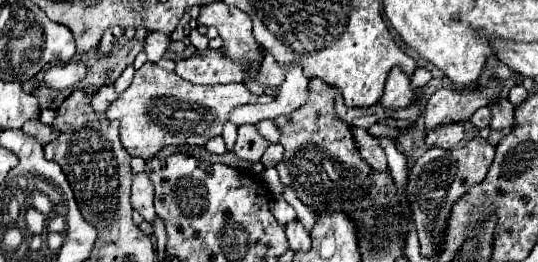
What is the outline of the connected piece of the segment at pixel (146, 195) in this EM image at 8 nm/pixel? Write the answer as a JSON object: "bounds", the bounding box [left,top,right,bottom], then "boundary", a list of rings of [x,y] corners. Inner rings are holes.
{"bounds":[131,172,155,224],"boundary":[[[145,172],[133,174],[133,186],[131,186],[131,206],[137,210],[149,224],[155,218],[153,208],[153,182]]]}

